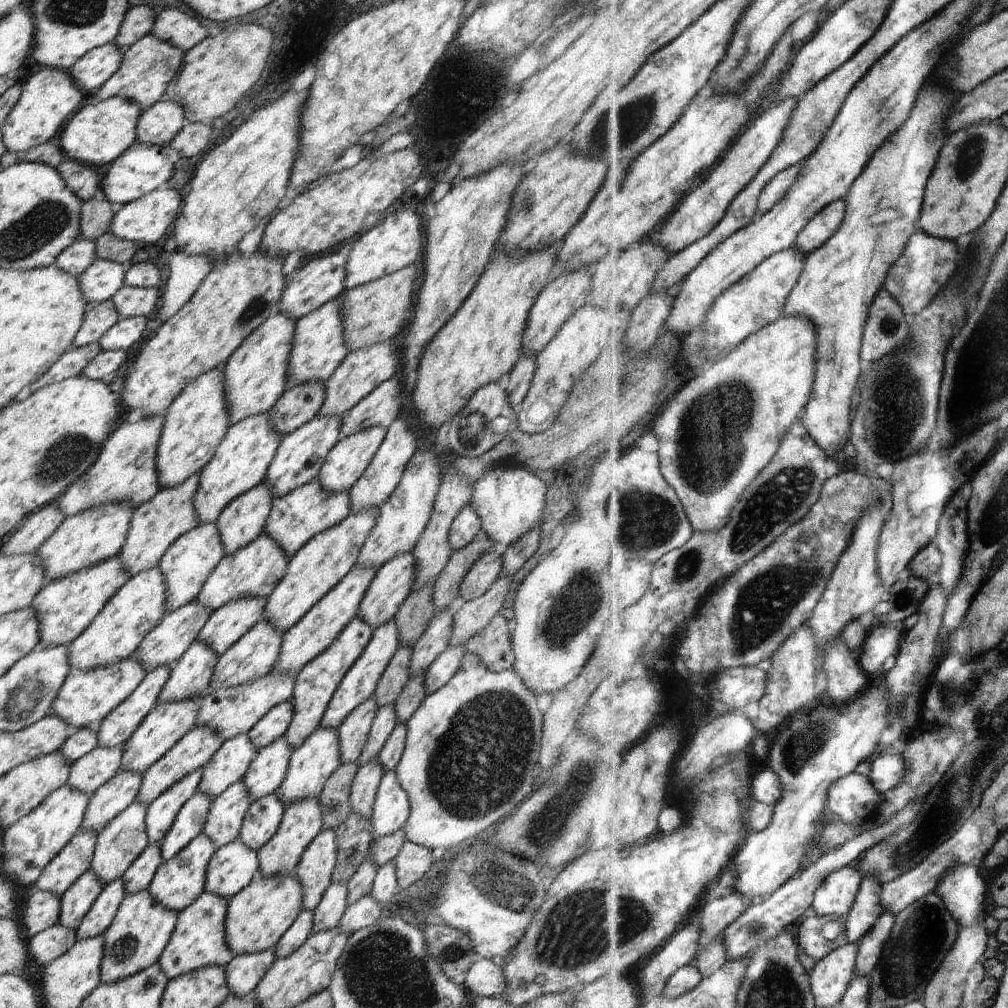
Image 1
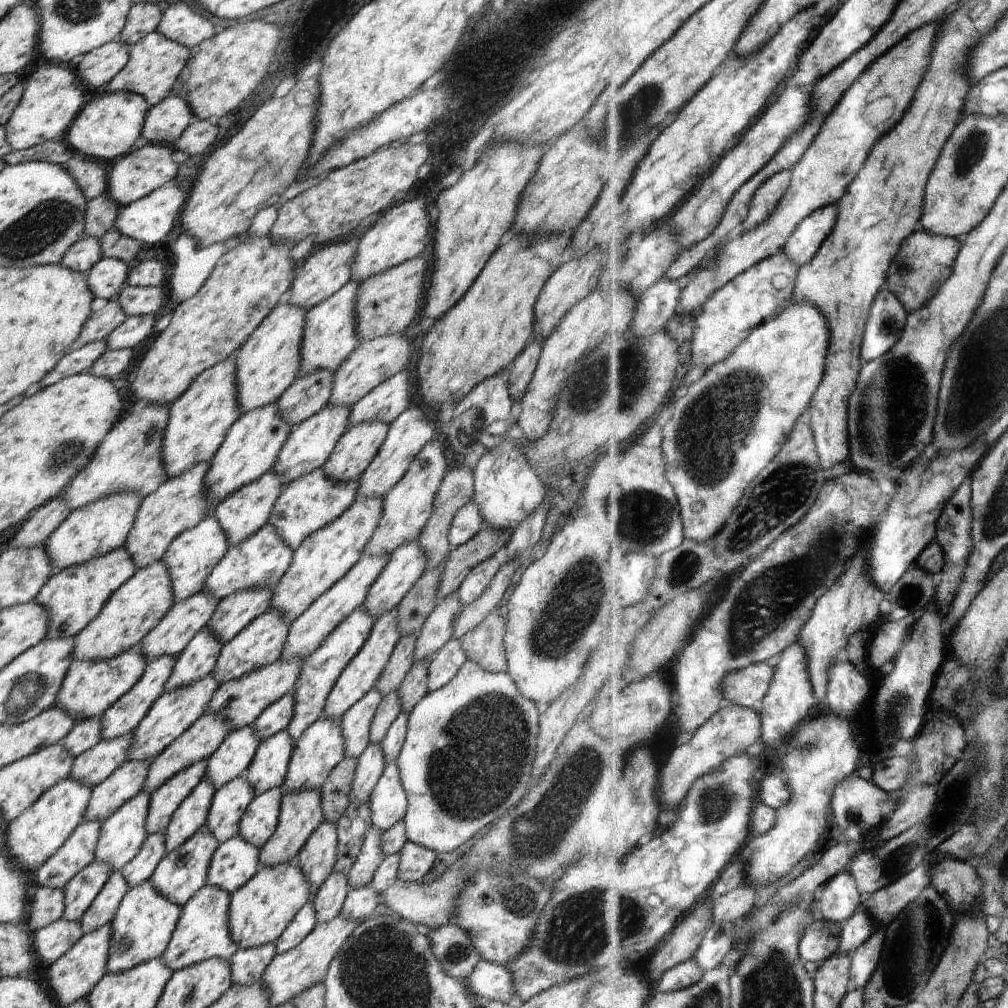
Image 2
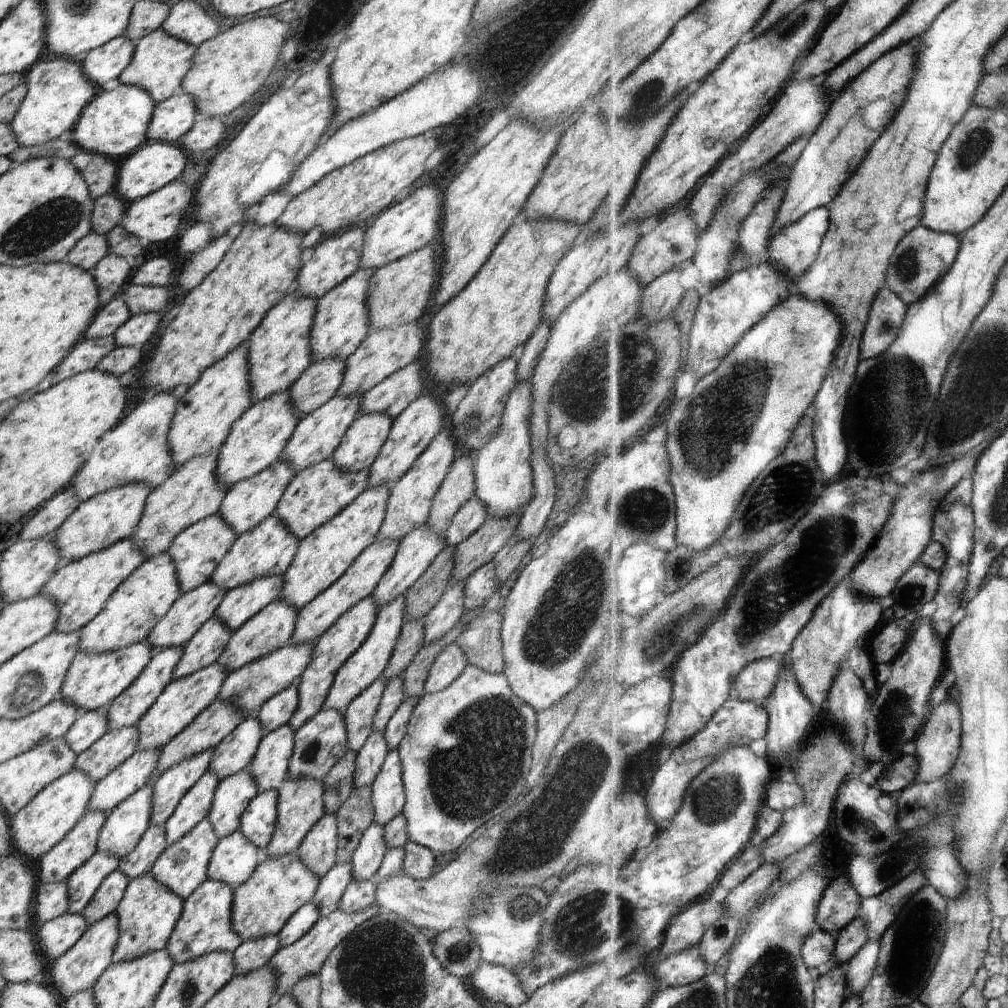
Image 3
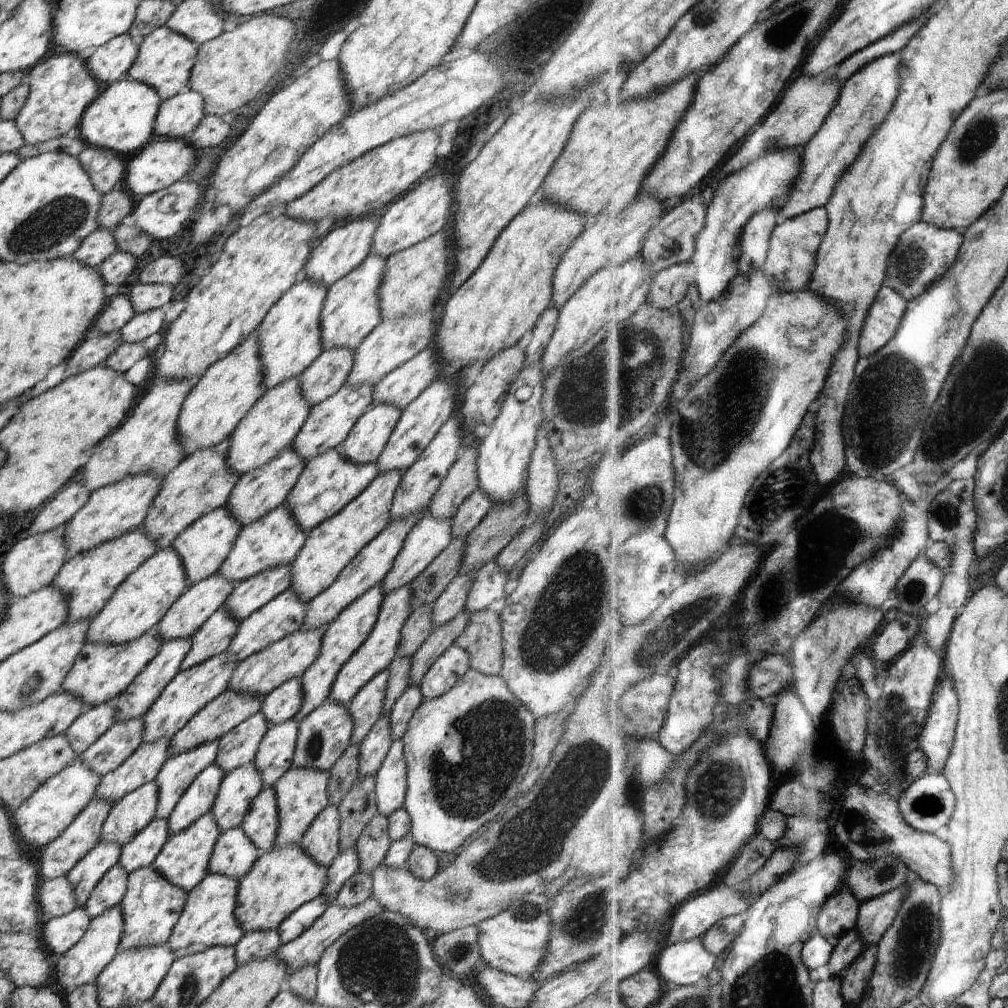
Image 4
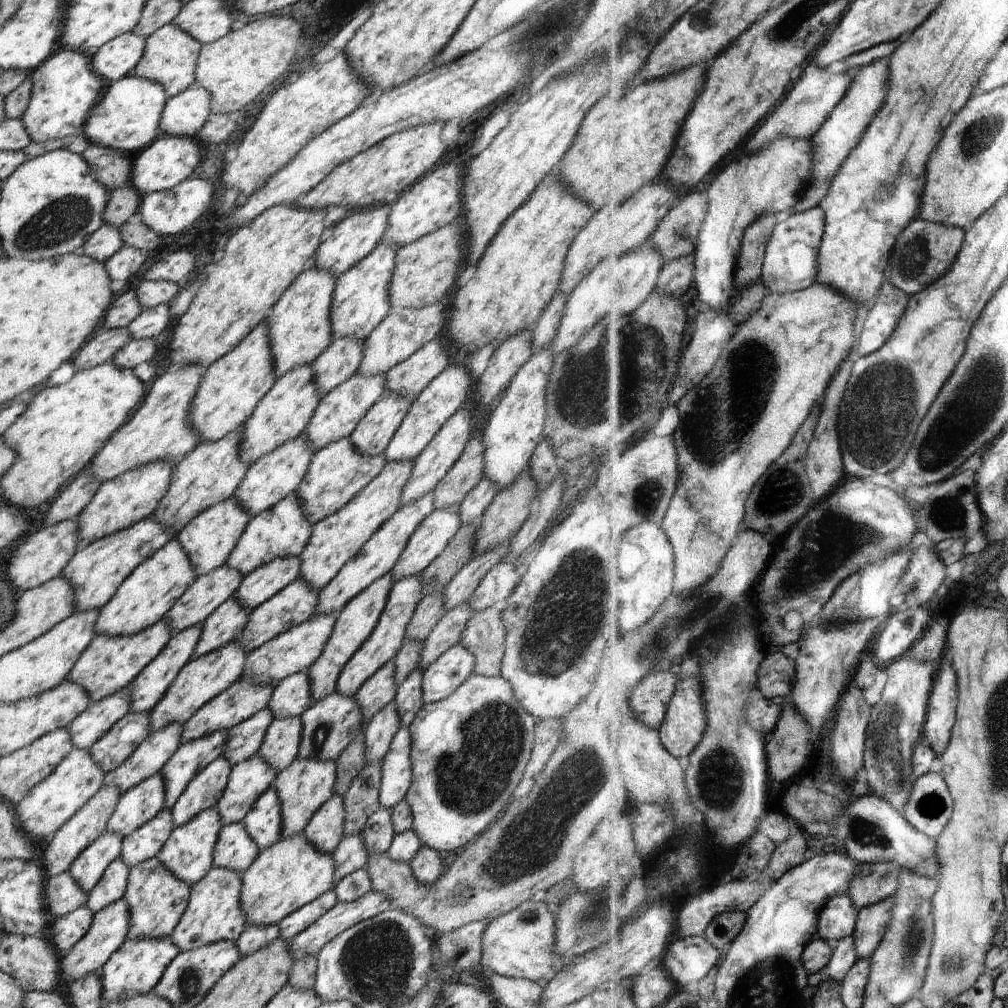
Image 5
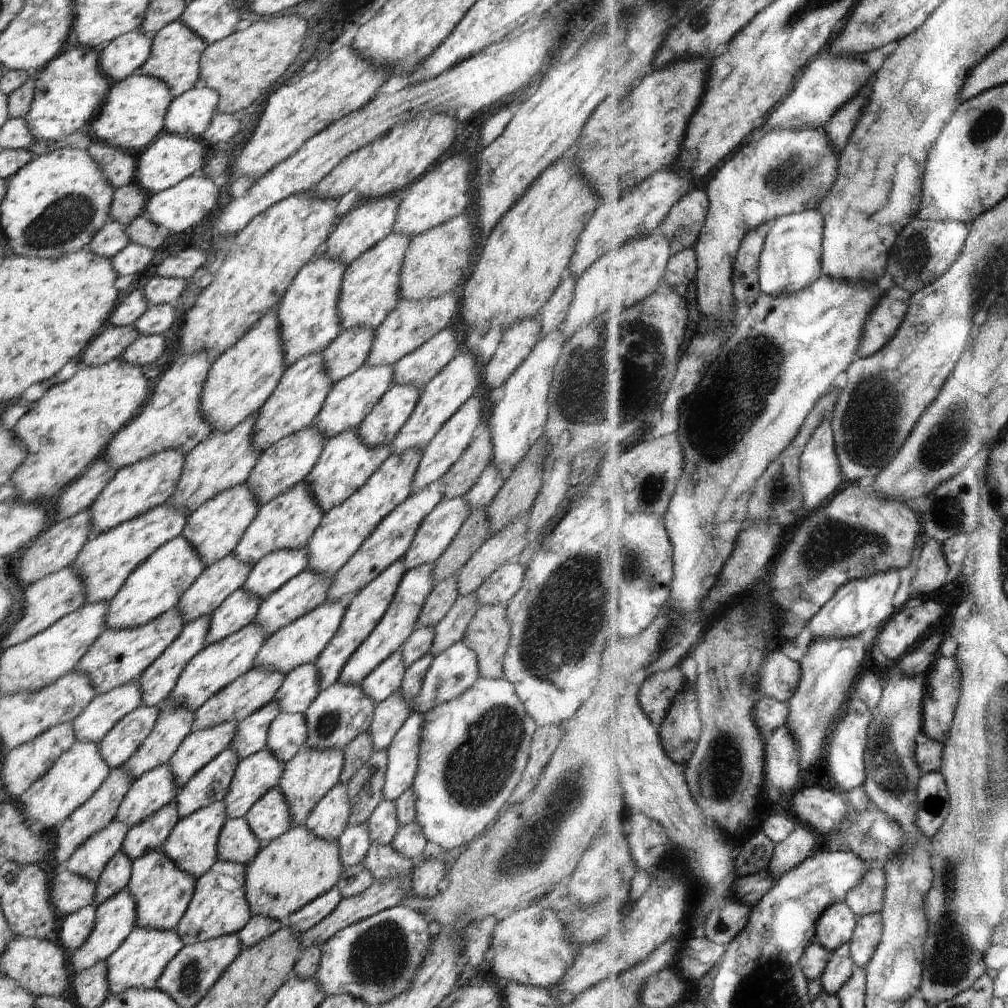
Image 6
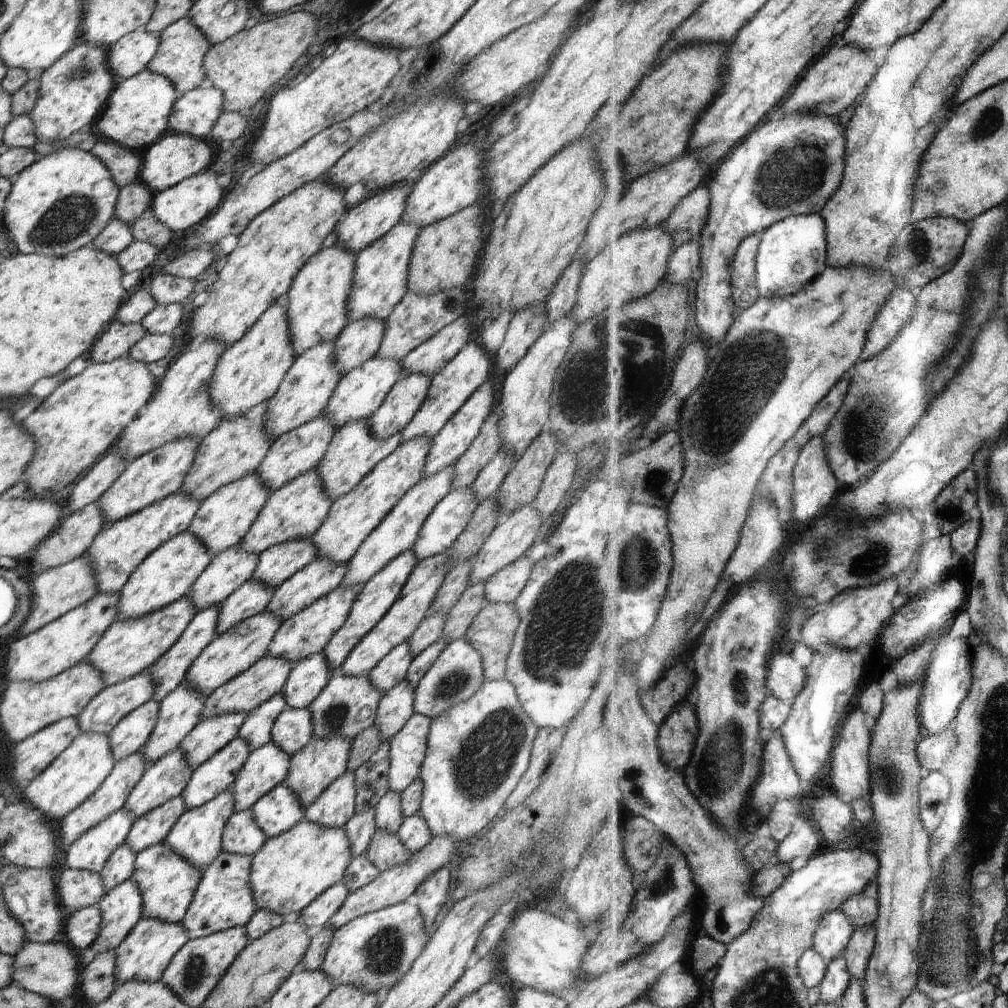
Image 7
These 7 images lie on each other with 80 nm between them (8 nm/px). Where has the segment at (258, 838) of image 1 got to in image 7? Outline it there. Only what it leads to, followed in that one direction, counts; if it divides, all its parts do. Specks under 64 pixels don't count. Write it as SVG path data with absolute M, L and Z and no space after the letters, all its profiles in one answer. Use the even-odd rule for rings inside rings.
M279 784L262 795L250 810L254 822L269 839L284 834L303 820L304 807L299 802L293 791Z

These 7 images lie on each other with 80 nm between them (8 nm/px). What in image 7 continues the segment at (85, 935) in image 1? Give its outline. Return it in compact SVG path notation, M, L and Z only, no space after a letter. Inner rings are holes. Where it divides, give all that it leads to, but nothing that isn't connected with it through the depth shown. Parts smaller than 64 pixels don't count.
M126 842L114 850L99 872L106 892L131 878L136 857L137 854Z

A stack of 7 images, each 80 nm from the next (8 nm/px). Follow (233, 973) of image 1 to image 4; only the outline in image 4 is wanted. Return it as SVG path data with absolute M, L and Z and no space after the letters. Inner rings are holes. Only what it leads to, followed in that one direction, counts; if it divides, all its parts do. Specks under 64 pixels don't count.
M250 931L234 947L238 966L244 966L252 959L265 959L277 951L281 945L278 931Z

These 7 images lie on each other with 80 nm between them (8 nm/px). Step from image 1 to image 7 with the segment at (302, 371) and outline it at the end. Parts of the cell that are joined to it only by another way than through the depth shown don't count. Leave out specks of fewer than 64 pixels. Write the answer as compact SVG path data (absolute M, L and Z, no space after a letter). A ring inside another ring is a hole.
M400 222L388 234L356 254L354 274L345 306L350 323L366 317L384 321L403 300L407 293L407 274L412 248L419 230L414 225Z

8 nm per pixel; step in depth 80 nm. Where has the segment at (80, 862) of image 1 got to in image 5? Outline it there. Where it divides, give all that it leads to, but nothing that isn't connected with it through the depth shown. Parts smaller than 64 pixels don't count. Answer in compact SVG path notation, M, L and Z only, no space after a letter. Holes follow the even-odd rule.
M115 787L102 788L64 826L57 830L42 857L42 867L47 877L67 873L78 855L86 850L97 838L100 838L100 835L105 831L108 819L114 812L116 804L118 804L118 797L121 794Z

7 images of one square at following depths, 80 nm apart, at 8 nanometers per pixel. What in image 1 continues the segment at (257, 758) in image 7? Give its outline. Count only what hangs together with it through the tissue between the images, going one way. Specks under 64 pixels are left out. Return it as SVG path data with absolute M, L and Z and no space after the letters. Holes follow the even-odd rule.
M242 781L235 782L212 799L202 834L219 849L238 839L241 824L252 800Z

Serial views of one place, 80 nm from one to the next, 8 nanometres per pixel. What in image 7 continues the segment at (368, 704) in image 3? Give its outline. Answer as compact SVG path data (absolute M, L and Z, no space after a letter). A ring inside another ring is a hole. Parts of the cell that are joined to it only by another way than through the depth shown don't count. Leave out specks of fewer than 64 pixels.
M409 640L393 648L378 664L367 674L371 686L385 695L391 688L405 680L410 666L411 655Z

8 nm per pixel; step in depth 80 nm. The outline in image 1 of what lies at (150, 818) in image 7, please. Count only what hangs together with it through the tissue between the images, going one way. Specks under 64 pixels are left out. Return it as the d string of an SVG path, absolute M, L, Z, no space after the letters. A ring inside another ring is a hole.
M160 844L148 845L142 854L126 869L122 875L122 884L126 895L147 891L156 871L164 862L161 857Z

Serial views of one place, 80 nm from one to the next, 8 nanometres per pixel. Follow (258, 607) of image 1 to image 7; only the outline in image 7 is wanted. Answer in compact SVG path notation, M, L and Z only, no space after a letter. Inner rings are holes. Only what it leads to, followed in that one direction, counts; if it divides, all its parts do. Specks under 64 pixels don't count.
M311 537L273 546L259 554L251 581L275 589L316 559Z

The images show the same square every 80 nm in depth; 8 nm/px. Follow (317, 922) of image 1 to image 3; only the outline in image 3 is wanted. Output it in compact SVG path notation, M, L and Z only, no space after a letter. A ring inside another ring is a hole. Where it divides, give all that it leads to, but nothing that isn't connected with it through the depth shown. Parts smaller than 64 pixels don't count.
M337 863L319 880L311 902L322 910L321 917L328 916L338 909L338 903L353 879L351 872L351 863Z

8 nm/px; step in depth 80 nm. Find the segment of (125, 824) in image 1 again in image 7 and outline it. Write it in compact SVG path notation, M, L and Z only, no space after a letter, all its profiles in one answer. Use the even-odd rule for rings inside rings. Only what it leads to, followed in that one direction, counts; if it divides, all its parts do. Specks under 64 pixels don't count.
M178 748L152 763L131 790L123 808L140 818L173 798L180 797L193 770Z

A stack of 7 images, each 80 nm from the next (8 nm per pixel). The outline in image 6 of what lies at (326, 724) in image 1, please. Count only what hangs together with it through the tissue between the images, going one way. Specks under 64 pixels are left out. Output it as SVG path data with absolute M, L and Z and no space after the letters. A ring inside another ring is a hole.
M424 564L404 573L384 616L342 667L338 681L346 685L359 685L379 664L401 648L415 629L415 622L422 610L422 605L433 589L432 569L433 564Z

